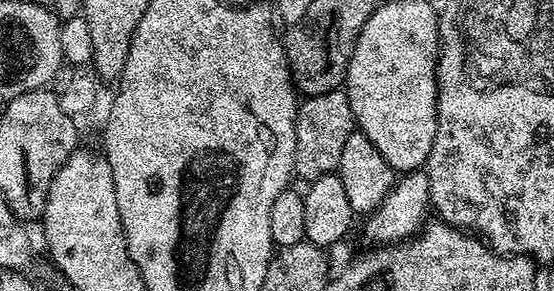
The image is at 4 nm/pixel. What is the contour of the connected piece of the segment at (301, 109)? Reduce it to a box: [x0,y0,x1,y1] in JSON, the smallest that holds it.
[295,89,356,181]

